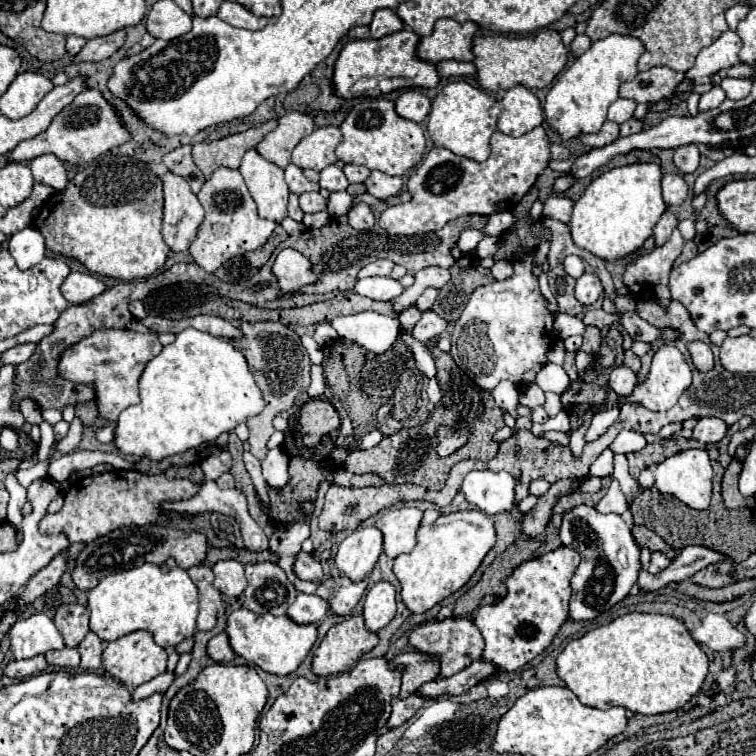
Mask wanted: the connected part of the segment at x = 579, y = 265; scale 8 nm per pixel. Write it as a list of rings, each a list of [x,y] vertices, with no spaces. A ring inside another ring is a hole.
[[[568,255],[568,257],[562,261],[562,265],[564,265],[564,271],[566,271],[570,277],[574,277],[574,279],[578,279],[578,277],[584,273],[584,263],[582,263],[582,259],[580,259],[578,255]]]

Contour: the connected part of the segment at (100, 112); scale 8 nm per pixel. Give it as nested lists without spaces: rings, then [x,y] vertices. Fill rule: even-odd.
[[[84,89],[82,93],[76,95],[76,99],[64,107],[50,123],[50,127],[28,139],[28,141],[20,141],[12,151],[6,153],[6,161],[8,163],[26,163],[32,161],[44,153],[52,153],[56,155],[60,161],[72,163],[72,165],[84,165],[94,161],[98,155],[110,151],[112,147],[118,147],[122,143],[126,143],[130,139],[128,131],[122,127],[120,119],[116,117],[112,105],[102,97],[100,91],[96,89]]]

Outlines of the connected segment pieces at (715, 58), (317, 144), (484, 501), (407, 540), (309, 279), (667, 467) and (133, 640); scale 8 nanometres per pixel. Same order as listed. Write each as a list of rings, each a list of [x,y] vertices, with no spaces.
[[[726,31],[720,35],[718,41],[712,45],[704,47],[698,57],[694,67],[684,75],[684,81],[692,81],[694,85],[710,83],[712,75],[718,73],[720,69],[728,69],[738,63],[738,51],[742,47],[742,41],[736,31]]]
[[[320,127],[304,137],[292,151],[292,163],[300,169],[316,169],[336,163],[334,149],[342,143],[342,133],[338,127]]]
[[[470,471],[464,477],[462,493],[468,503],[486,515],[508,513],[515,506],[515,479],[508,471]]]
[[[414,507],[390,509],[378,517],[374,525],[384,535],[382,547],[390,559],[412,551],[412,547],[416,545],[416,531],[420,527],[420,519],[422,511]]]
[[[282,249],[272,265],[272,275],[280,287],[282,295],[292,295],[304,285],[318,283],[318,275],[312,271],[312,261],[296,249]]]
[[[688,449],[668,457],[660,465],[656,465],[654,477],[656,477],[654,487],[660,493],[674,495],[676,499],[680,499],[684,505],[692,509],[708,509],[710,495],[712,495],[712,465],[704,449]]]
[[[134,631],[130,635],[124,635],[124,637],[108,643],[108,647],[102,653],[102,667],[108,675],[118,679],[126,687],[138,687],[166,671],[166,657],[168,657],[166,651],[154,643],[154,639],[148,631]]]

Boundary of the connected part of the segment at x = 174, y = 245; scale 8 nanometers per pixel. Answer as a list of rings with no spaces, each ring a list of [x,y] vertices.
[[[164,175],[164,217],[162,235],[172,253],[182,253],[196,239],[200,223],[204,221],[204,209],[198,197],[188,187],[188,181],[180,175]]]

